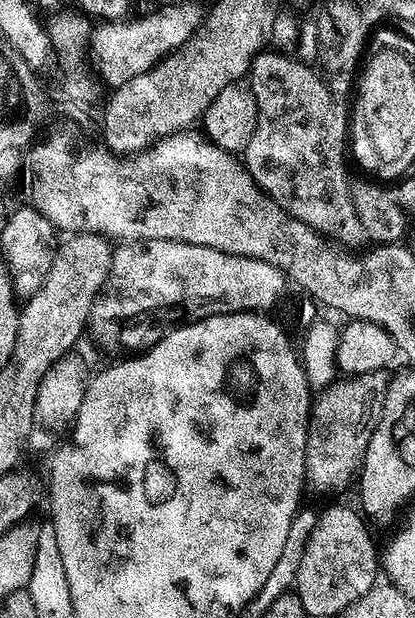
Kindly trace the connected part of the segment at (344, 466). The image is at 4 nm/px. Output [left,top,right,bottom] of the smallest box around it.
[306,369,391,489]

